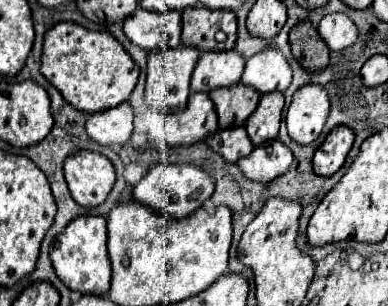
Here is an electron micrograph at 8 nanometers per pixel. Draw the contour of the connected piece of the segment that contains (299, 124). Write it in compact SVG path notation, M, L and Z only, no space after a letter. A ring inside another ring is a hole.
M304 85L294 95L286 113L290 139L298 145L314 143L324 129L328 111L328 93L320 85Z

